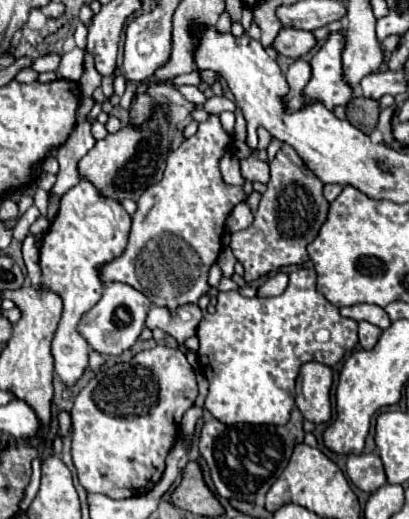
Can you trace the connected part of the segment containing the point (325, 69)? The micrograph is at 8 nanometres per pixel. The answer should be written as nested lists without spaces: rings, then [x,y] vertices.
[[[342,32],[330,34],[326,44],[310,60],[312,80],[304,94],[310,100],[320,100],[328,110],[334,110],[334,106],[346,106],[352,100],[352,88],[346,86],[342,78],[342,46]]]

